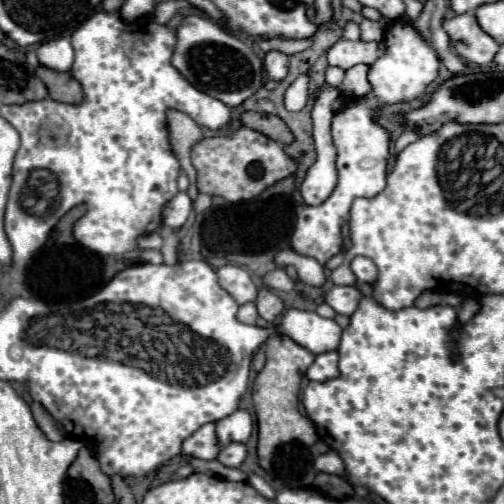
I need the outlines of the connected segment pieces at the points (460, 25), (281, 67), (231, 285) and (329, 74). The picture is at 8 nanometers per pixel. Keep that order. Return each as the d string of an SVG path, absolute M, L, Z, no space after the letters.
M462 13L454 15L452 19L444 19L444 31L448 33L456 53L476 65L488 65L500 49L500 43L482 31L474 13Z
M276 51L266 53L266 57L264 57L264 69L266 69L266 73L268 73L270 79L282 81L286 77L286 73L288 73L288 57L282 55L282 53L276 53Z
M236 265L220 267L218 269L218 279L220 279L220 285L236 299L238 305L250 303L258 295L258 289L256 289L254 281L250 279L248 271L244 271L242 267L236 267Z
M328 67L326 69L326 79L324 79L324 85L330 85L330 87L338 87L344 79L344 69L342 67Z

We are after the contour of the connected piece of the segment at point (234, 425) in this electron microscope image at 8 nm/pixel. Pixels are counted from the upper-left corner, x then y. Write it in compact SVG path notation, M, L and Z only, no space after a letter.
M236 409L234 413L230 413L228 417L216 423L216 433L218 433L218 441L222 447L232 441L246 443L252 433L250 413L246 409Z

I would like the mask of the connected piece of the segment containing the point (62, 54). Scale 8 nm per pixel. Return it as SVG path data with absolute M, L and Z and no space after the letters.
M68 37L42 43L36 49L36 55L44 67L54 69L54 71L70 71L72 61L74 61L74 49Z

